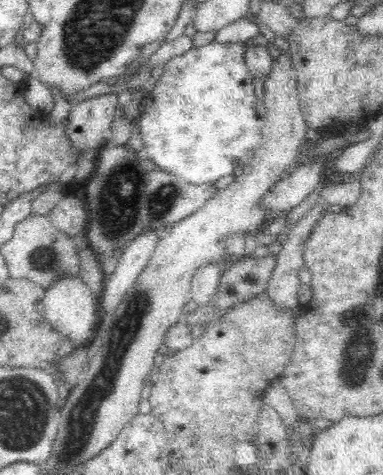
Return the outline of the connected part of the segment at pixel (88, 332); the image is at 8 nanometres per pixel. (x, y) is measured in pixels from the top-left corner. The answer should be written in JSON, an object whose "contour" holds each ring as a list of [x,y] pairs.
{"contour":[[[62,275],[45,289],[42,304],[44,316],[50,321],[50,326],[60,333],[60,337],[70,338],[71,341],[90,344],[98,333],[98,319],[96,304],[98,298],[92,294],[90,288],[78,275]]]}

